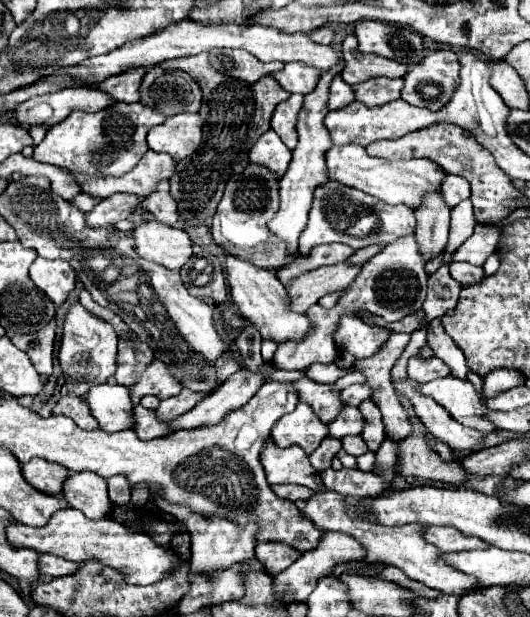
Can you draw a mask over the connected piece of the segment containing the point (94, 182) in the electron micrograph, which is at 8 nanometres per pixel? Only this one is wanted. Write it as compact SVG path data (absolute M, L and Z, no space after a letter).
M148 151L140 159L140 163L124 177L106 177L106 179L84 177L84 175L74 175L74 177L82 185L82 191L94 197L104 199L114 193L134 193L138 197L148 197L158 189L158 183L162 179L170 179L174 169L176 163L170 155Z

